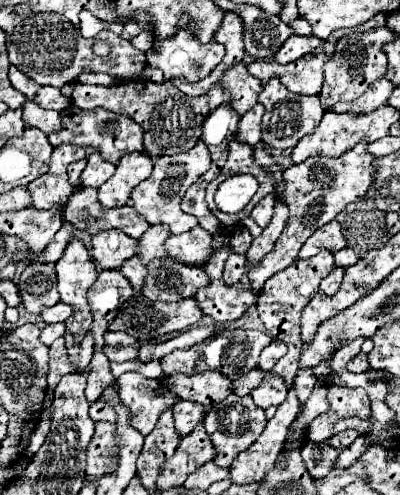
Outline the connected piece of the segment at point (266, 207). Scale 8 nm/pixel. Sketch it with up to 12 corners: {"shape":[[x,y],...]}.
{"shape":[[264,196],[252,210],[260,228],[274,216],[276,196]]}

